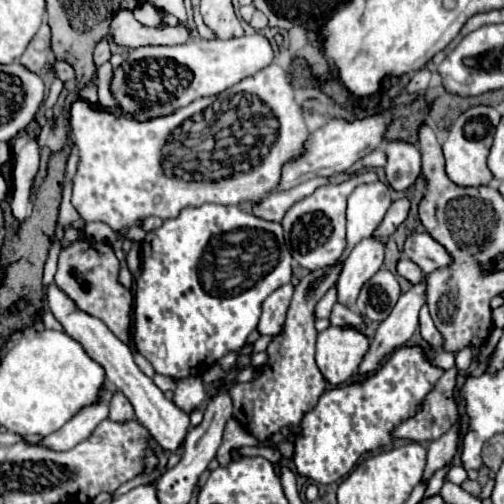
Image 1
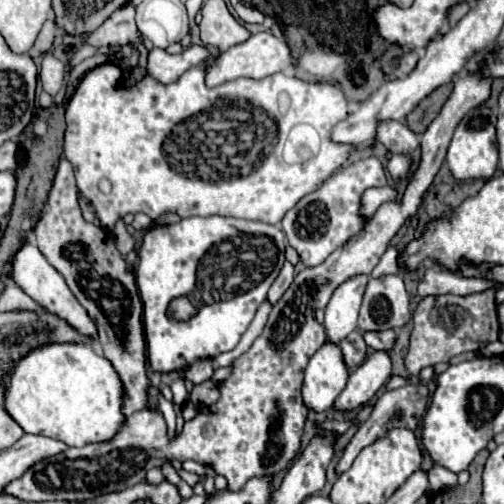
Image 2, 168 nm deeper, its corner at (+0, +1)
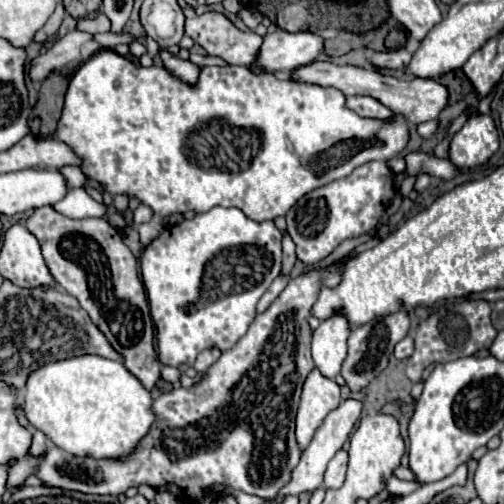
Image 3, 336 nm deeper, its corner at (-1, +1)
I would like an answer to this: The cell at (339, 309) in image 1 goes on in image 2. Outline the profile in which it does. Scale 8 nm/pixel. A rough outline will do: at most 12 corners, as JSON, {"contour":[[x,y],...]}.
{"contour":[[395,331],[365,333],[365,343],[375,351],[391,351],[397,343]]}

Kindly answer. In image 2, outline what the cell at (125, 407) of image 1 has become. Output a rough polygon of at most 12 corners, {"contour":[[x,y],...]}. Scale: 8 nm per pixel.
{"contour":[[59,163],[31,235],[95,323],[127,389],[149,401],[143,303],[125,255],[83,219]]}

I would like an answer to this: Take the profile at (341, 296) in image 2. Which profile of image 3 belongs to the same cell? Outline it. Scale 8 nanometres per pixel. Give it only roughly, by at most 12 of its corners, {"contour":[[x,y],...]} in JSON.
{"contour":[[342,313],[314,331],[312,359],[334,379],[348,351],[350,329]]}

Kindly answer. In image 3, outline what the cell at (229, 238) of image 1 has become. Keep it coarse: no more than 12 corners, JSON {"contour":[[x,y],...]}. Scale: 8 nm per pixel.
{"contour":[[236,207],[140,259],[158,359],[232,349],[280,275],[282,233]]}

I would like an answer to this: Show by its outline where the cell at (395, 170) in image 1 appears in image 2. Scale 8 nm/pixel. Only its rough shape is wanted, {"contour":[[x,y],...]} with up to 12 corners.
{"contour":[[379,121],[377,139],[389,153],[413,153],[417,135],[405,121]]}

